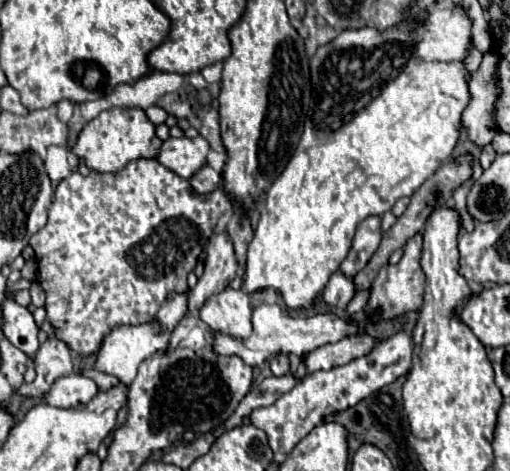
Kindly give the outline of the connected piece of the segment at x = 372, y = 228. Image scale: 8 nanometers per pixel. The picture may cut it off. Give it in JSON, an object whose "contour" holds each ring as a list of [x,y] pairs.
{"contour":[[[368,217],[364,219],[354,235],[352,241],[352,249],[348,253],[348,257],[342,261],[340,271],[346,277],[354,277],[358,271],[362,271],[366,267],[366,263],[370,261],[370,257],[376,253],[378,245],[380,245],[380,217]]]}

